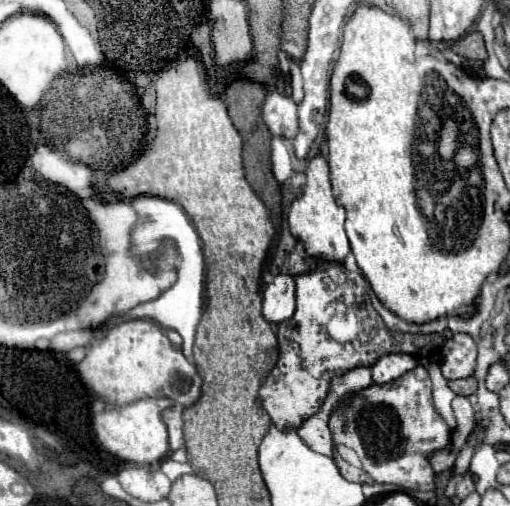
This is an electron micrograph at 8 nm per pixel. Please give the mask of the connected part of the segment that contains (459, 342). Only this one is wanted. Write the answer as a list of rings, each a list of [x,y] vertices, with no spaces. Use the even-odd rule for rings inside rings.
[[[454,333],[450,339],[446,339],[446,343],[442,345],[442,375],[448,381],[456,381],[456,379],[464,379],[468,375],[472,375],[472,371],[476,367],[476,341],[468,335],[468,333]]]

